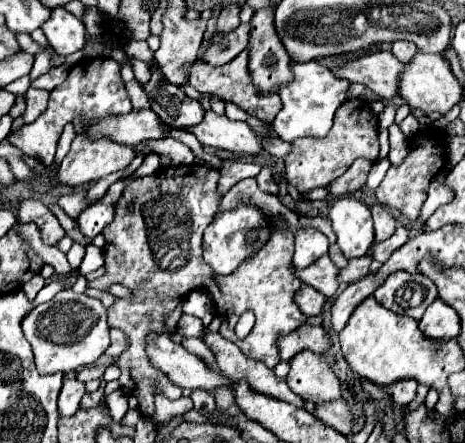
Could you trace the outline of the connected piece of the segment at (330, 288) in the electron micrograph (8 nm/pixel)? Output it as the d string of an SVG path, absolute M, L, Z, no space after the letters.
M323 254L317 262L313 262L313 266L307 266L305 270L297 270L293 264L289 266L289 270L295 272L303 284L313 286L323 296L333 298L337 294L337 288L339 288L337 272L339 272L339 268L331 262L331 258L327 254Z

